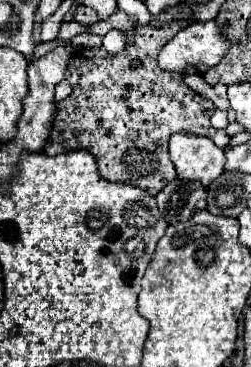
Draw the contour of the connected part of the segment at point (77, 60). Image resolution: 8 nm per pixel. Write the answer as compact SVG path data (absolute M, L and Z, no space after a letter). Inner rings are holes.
M191 16L163 23L161 27L135 25L133 43L117 55L111 55L103 47L77 49L65 73L73 93L57 103L57 117L45 153L55 155L87 149L93 153L99 173L105 179L131 181L149 195L157 195L175 179L175 169L167 151L173 133L199 133L211 137L219 147L229 145L231 137L225 135L225 131L217 133L209 123L215 105L193 93L193 89L187 89L187 85L179 81L179 77L183 77L181 73L167 73L157 65L159 49L194 21Z

